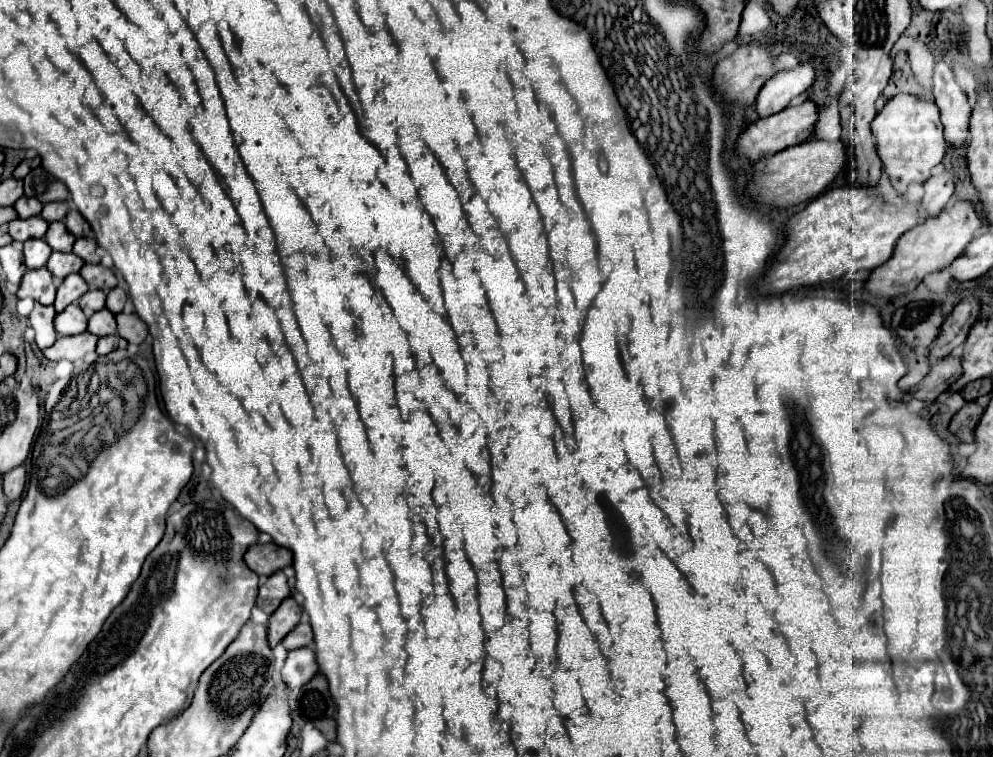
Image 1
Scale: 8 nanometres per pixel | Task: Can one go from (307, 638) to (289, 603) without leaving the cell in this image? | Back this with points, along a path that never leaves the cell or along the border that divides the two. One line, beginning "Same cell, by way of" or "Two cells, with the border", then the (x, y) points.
Two cells, with the border (282, 642), (282, 640), (293, 629), (295, 629), (295, 627), (304, 618)

